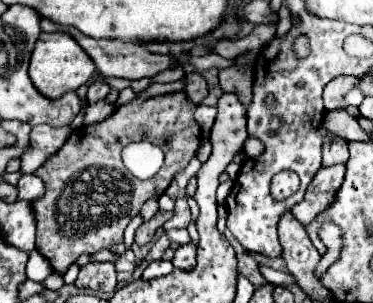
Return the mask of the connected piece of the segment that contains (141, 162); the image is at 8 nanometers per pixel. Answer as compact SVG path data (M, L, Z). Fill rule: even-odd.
M133 142L122 150L122 160L125 167L136 178L152 178L160 166L164 164L164 153L161 148L148 142Z

